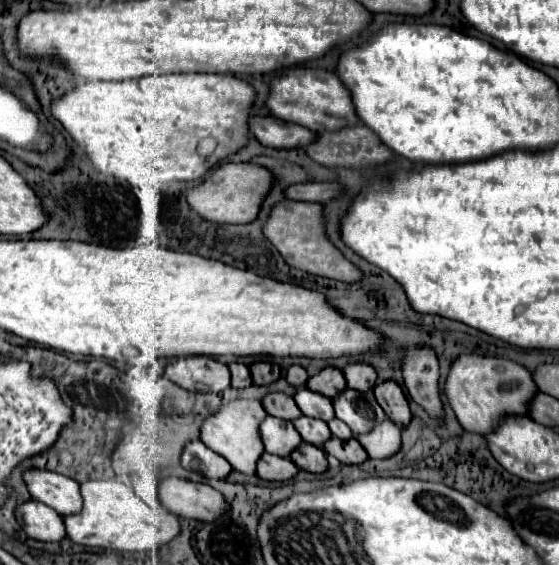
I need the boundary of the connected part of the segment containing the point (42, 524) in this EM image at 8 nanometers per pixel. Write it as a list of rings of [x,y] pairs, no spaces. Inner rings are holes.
[[[29,499],[29,501],[23,501],[17,507],[17,511],[23,519],[23,529],[31,539],[61,541],[65,537],[63,517],[59,513],[55,513],[49,505]]]

